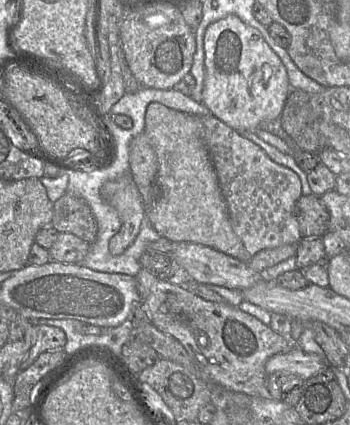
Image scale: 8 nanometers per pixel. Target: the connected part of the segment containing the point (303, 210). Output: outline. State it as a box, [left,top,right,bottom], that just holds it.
[294,195,330,238]

